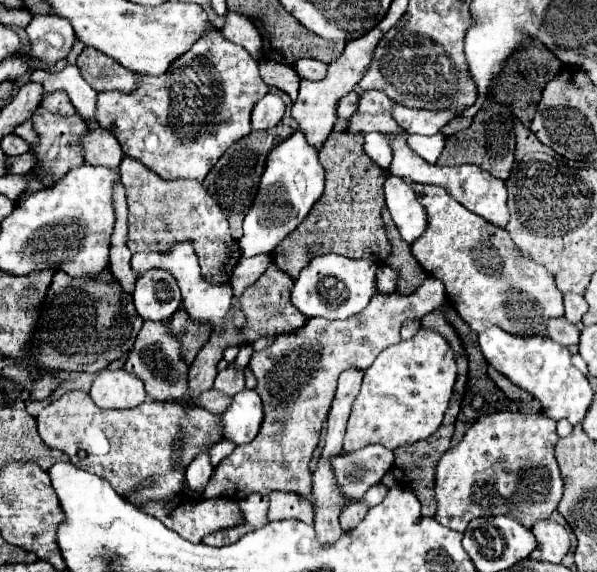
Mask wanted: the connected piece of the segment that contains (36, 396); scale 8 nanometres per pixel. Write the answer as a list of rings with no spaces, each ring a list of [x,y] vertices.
[[[42,376],[36,380],[34,388],[32,388],[32,400],[44,400],[48,398],[56,388],[60,386],[60,382],[54,378],[54,376]]]

